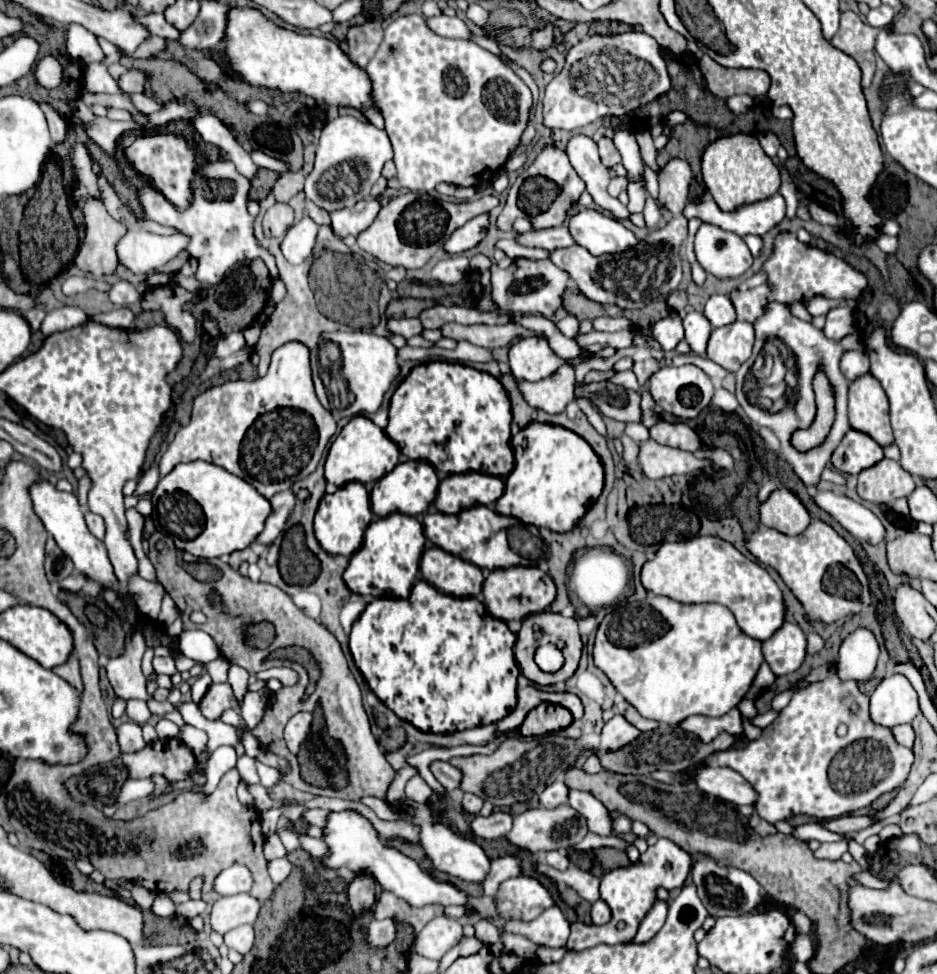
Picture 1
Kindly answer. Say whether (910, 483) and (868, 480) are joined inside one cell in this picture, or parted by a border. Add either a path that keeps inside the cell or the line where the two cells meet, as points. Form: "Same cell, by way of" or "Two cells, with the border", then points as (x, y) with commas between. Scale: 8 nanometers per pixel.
Same cell, by way of (889, 485)

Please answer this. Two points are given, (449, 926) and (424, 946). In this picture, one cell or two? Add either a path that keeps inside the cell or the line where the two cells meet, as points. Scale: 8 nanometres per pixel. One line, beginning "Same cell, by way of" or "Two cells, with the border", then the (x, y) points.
Same cell, by way of (435, 933)

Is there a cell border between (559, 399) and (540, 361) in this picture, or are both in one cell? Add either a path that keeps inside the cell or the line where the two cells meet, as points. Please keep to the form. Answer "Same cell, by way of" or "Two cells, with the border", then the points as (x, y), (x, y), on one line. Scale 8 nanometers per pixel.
Two cells, with the border (520, 380), (527, 380), (528, 382), (543, 380), (548, 378), (548, 376), (552, 376), (562, 364), (566, 363)

